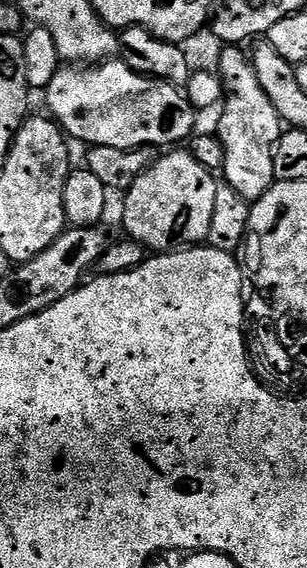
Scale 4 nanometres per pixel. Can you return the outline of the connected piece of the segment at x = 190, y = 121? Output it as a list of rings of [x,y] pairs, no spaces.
[[[104,61],[98,65],[60,66],[51,84],[45,88],[45,95],[47,107],[51,110],[48,111],[50,118],[54,119],[72,140],[80,139],[81,142],[87,143],[86,145],[130,151],[135,147],[171,149],[176,145],[186,144],[197,131],[197,111],[180,88],[160,79],[151,79],[148,75],[138,75],[122,61]]]

